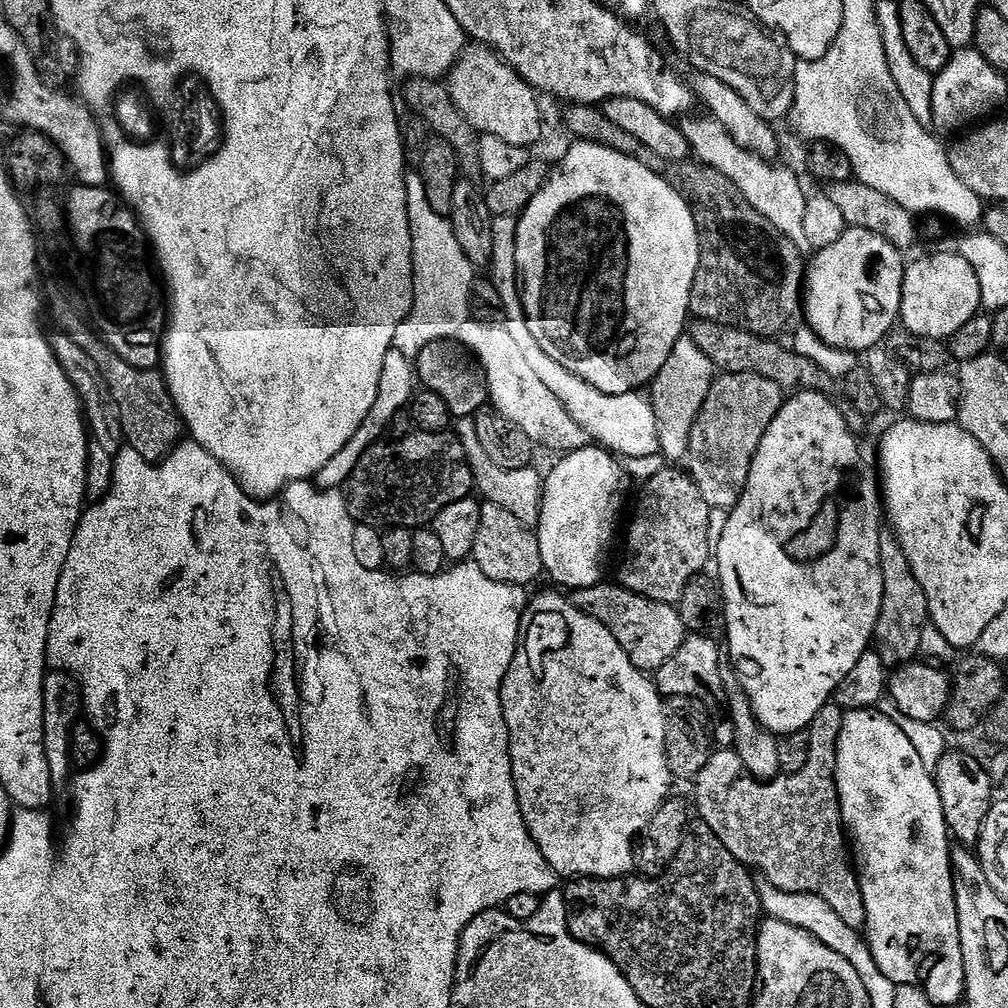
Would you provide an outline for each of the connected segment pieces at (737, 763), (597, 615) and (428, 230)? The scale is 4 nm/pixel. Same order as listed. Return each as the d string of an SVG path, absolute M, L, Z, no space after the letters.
M830 702L826 706L822 706L822 710L818 710L818 714L814 714L814 722L806 730L810 738L810 759L806 761L806 766L802 766L802 770L798 770L798 774L790 774L789 776L781 774L775 780L755 780L754 777L745 773L742 758L738 758L736 751L713 751L712 756L706 762L706 766L702 766L700 773L694 777L694 785L696 784L694 808L695 811L696 808L700 811L697 812L699 819L704 820L706 826L710 826L710 830L714 830L714 834L718 834L718 842L722 842L722 846L726 846L726 850L730 850L730 854L734 854L734 858L738 858L738 862L742 862L749 870L755 870L761 877L764 875L763 879L767 883L773 884L778 890L786 890L794 894L810 894L822 898L822 902L826 902L826 906L832 907L834 914L838 914L838 918L842 918L842 922L846 922L846 926L860 930L863 929L866 922L866 902L862 902L862 890L856 877L853 861L850 859L850 844L846 839L844 820L840 816L840 799L836 789L836 751L838 750L838 734L842 732L844 713L845 709L838 707L834 702Z
M601 582L589 588L578 588L571 593L570 599L578 610L582 610L590 618L602 622L614 638L618 638L618 646L626 650L630 662L642 673L654 674L662 666L678 654L682 642L686 639L686 629L679 611L673 605L654 602L650 598L642 598L630 590L620 587L619 583Z
M409 171L404 181L412 239L412 310L407 321L396 331L394 347L409 358L415 358L432 340L443 340L453 335L454 326L465 315L464 307L468 302L470 304L474 266L466 254L462 254L458 238L454 238L451 219L438 214L438 210L430 206L430 198L426 198L426 186L422 186L419 171Z

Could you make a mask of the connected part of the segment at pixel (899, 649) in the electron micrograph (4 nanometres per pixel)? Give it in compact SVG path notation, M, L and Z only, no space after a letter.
M890 528L879 534L879 566L882 567L882 607L879 610L874 637L874 650L889 666L913 663L921 655L922 630L929 627L928 599L914 576L905 551Z

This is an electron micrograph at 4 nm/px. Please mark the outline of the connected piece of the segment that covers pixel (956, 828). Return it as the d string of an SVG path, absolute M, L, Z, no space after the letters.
M945 752L942 762L938 762L935 770L938 794L942 798L942 814L946 818L948 835L957 845L974 846L978 842L978 834L982 834L982 822L986 822L986 814L990 814L990 806L994 799L991 776L987 767L981 765L968 752Z

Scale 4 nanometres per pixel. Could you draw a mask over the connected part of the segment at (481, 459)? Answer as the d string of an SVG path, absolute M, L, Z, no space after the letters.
M473 417L460 418L455 421L454 431L463 449L466 450L467 461L470 462L473 485L477 493L490 504L502 506L504 510L514 514L524 525L534 528L540 520L541 494L543 492L543 475L528 465L522 470L503 470L495 465L486 455L482 442L478 439L476 421Z

